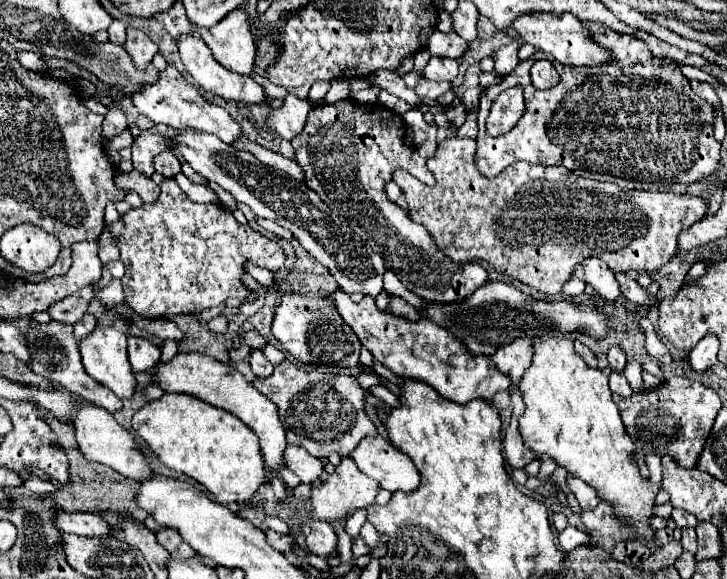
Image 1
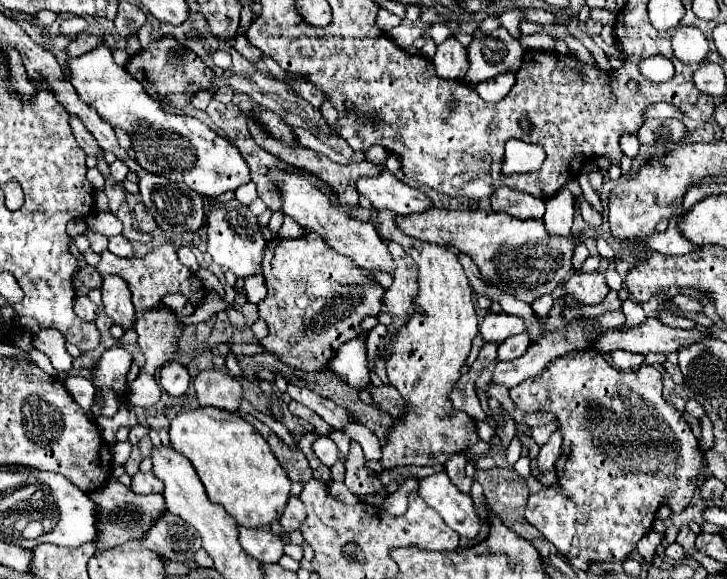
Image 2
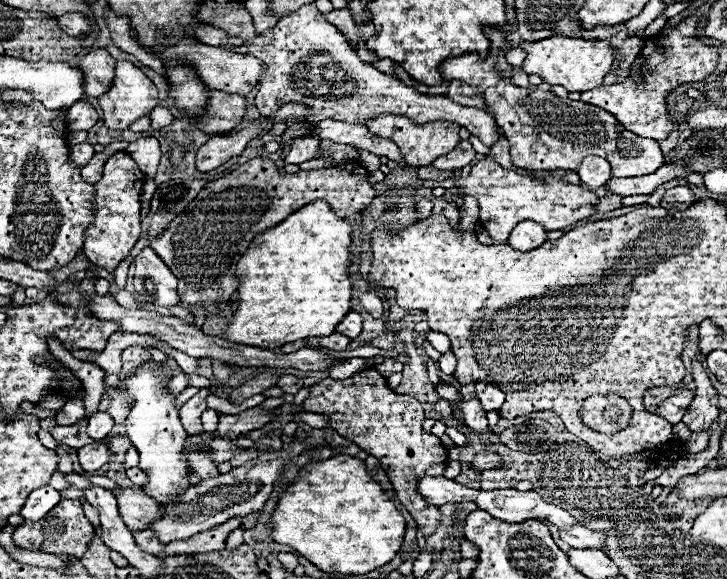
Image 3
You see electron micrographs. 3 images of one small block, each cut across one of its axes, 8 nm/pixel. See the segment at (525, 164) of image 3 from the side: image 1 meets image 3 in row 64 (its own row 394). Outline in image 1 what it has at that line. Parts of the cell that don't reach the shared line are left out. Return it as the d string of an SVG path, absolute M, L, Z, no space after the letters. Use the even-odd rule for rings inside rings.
M336 290L330 294L330 298L336 302L340 316L352 326L362 346L372 352L374 360L402 378L426 382L440 396L456 404L466 404L476 398L490 402L496 392L508 390L512 384L508 376L500 374L496 366L492 366L490 358L468 354L464 344L458 338L452 338L452 334L448 334L448 330L442 326L436 326L436 322L428 322L424 318L420 322L408 322L390 314L388 310L378 310L374 298L370 296L364 296L364 300L356 304L348 294Z

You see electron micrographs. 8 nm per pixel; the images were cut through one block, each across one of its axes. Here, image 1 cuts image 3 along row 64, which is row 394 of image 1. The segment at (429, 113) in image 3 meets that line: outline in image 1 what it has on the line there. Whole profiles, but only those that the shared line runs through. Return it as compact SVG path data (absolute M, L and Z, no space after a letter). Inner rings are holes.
M284 360L274 368L270 378L256 378L254 386L278 406L288 444L304 446L316 458L328 458L330 452L348 456L362 438L376 434L376 426L364 410L364 400L370 390L362 388L354 376L300 368L298 364Z

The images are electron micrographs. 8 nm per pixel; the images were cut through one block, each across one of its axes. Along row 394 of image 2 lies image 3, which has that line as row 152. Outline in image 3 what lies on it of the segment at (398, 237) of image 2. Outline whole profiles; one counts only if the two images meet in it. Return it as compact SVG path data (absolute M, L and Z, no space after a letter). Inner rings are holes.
M380 114L372 120L366 122L366 128L372 130L372 134L380 134L384 138L392 138L402 156L406 158L408 166L412 168L420 168L420 166L428 166L432 164L436 158L446 156L448 152L452 152L456 148L456 144L462 140L460 138L460 126L454 122L444 122L444 120L436 120L436 122L426 122L426 124L416 124L406 116L398 116L398 114Z

